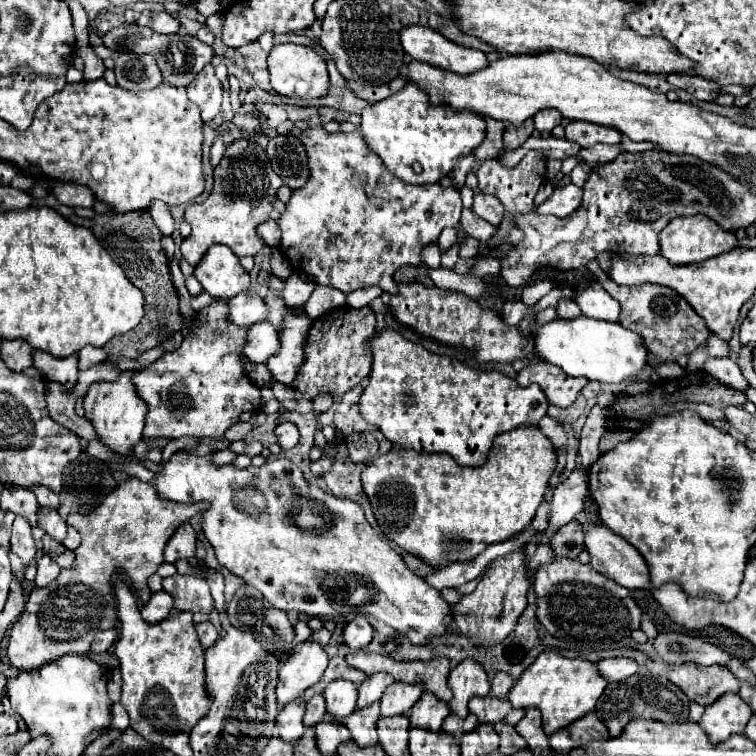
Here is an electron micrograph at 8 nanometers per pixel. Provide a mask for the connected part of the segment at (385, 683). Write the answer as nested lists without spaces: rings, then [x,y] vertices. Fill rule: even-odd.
[[[378,672],[372,676],[366,676],[366,680],[360,684],[360,694],[358,694],[358,708],[366,708],[372,702],[378,702],[384,694],[384,690],[394,682],[390,674]]]

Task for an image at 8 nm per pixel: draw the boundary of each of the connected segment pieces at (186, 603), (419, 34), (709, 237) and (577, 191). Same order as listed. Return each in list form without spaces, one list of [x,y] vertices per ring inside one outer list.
[[[174,574],[162,580],[164,590],[174,598],[174,608],[180,612],[194,612],[194,622],[208,620],[214,600],[210,596],[210,586],[204,578],[194,574]]]
[[[408,26],[400,38],[406,54],[414,60],[454,74],[472,74],[490,64],[484,52],[458,46],[426,26]]]
[[[688,216],[688,218],[674,218],[662,232],[660,232],[660,254],[674,266],[694,264],[708,258],[714,258],[718,254],[724,254],[732,248],[736,248],[738,240],[734,234],[728,234],[726,230],[720,230],[716,222],[704,216]]]
[[[574,184],[560,186],[542,206],[536,208],[536,214],[552,214],[556,218],[566,218],[578,210],[580,202],[582,202],[582,188]]]

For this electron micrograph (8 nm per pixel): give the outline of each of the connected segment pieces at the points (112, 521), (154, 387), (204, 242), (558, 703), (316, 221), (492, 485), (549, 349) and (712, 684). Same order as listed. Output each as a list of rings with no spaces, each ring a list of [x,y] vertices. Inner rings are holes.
[[[128,478],[112,494],[108,494],[108,498],[104,498],[104,502],[92,514],[68,516],[66,524],[74,526],[82,536],[82,544],[74,550],[74,566],[60,570],[56,582],[50,586],[34,588],[30,592],[26,608],[10,634],[10,664],[20,670],[32,670],[64,654],[86,654],[98,630],[110,630],[118,624],[118,614],[112,614],[116,612],[112,580],[118,576],[128,578],[132,592],[142,600],[142,604],[146,604],[150,600],[146,580],[162,564],[162,552],[168,538],[180,524],[188,522],[202,510],[204,502],[164,502],[158,498],[152,484],[144,484],[138,478]]]
[[[214,300],[206,310],[196,314],[194,326],[184,326],[184,342],[176,352],[166,352],[160,360],[150,364],[144,370],[138,370],[132,376],[132,384],[136,388],[138,398],[142,398],[148,406],[144,436],[148,438],[180,438],[180,436],[196,436],[196,438],[222,438],[224,432],[238,422],[242,412],[256,412],[260,408],[260,388],[254,386],[240,358],[240,350],[244,346],[246,328],[232,326],[226,320],[228,306],[224,300]]]
[[[236,140],[224,152],[224,158],[214,168],[214,188],[210,196],[200,204],[188,204],[184,220],[192,226],[192,234],[182,240],[182,256],[196,266],[206,254],[208,246],[224,244],[236,256],[256,256],[264,248],[264,240],[256,234],[258,224],[270,218],[276,190],[282,186],[280,176],[268,166],[264,148],[250,140]]]
[[[554,650],[542,652],[516,680],[512,686],[508,700],[516,708],[530,708],[536,706],[542,712],[542,724],[546,734],[554,734],[560,728],[566,728],[580,716],[594,710],[596,700],[604,692],[608,680],[598,672],[594,662],[586,662],[580,658],[564,658]]]
[[[312,126],[302,130],[298,140],[304,142],[310,176],[302,188],[292,190],[292,196],[286,202],[286,210],[280,214],[280,250],[294,270],[310,274],[316,284],[334,286],[344,294],[376,284],[384,292],[396,294],[398,286],[394,282],[394,272],[400,266],[420,266],[422,248],[434,244],[442,228],[458,226],[462,210],[458,190],[442,188],[440,184],[412,186],[402,182],[388,172],[380,156],[368,150],[358,128],[354,132],[328,134],[322,126]]]
[[[526,424],[526,426],[520,426],[516,430],[510,430],[510,432],[504,432],[494,438],[493,446],[488,455],[488,462],[484,466],[478,466],[478,468],[464,468],[460,464],[456,464],[456,460],[448,454],[422,454],[422,452],[416,452],[416,450],[406,450],[406,448],[392,448],[390,452],[386,452],[384,456],[376,458],[374,462],[370,462],[364,470],[362,470],[362,482],[364,482],[364,490],[370,498],[370,504],[372,504],[372,510],[376,514],[376,520],[378,520],[378,526],[380,530],[386,534],[388,540],[396,542],[400,548],[404,548],[406,552],[414,554],[416,558],[420,558],[422,562],[434,566],[434,568],[440,568],[440,566],[446,566],[450,564],[452,560],[456,562],[468,562],[468,560],[474,560],[478,554],[482,554],[482,550],[490,544],[496,544],[496,542],[504,542],[508,540],[510,536],[522,532],[534,518],[536,514],[536,508],[540,506],[540,502],[544,500],[544,492],[546,492],[546,486],[548,486],[548,480],[556,468],[558,460],[556,460],[556,448],[552,446],[552,442],[542,434],[542,430],[538,426],[532,426],[532,424]]]
[[[578,316],[572,320],[554,318],[552,322],[542,324],[534,332],[534,350],[544,362],[560,366],[568,376],[586,376],[588,380],[606,384],[630,380],[646,366],[646,348],[644,342],[640,342],[640,334],[626,330],[618,322],[588,316]]]
[[[692,662],[672,668],[668,680],[674,682],[692,702],[710,706],[726,692],[738,692],[740,680],[726,666],[696,666]]]

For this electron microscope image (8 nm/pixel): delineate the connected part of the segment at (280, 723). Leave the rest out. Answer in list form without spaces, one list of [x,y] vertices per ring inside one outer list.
[[[298,698],[290,704],[284,706],[284,710],[278,712],[276,716],[276,726],[280,732],[280,738],[284,738],[286,742],[296,742],[302,732],[304,732],[304,724],[302,724],[302,716],[304,716],[304,700]]]

